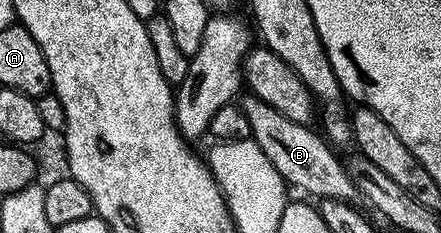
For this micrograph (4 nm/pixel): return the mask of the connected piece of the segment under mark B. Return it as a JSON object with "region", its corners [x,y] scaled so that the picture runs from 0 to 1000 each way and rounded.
{"region":[[[562,412],[556,425],[549,451],[567,515],[569,597],[585,618],[585,635],[594,635],[603,687],[635,742],[635,760],[655,803],[673,798],[676,811],[710,833],[710,854],[717,858],[755,850],[769,867],[791,867],[810,893],[828,880],[823,811],[812,781],[807,798],[805,773],[780,734],[778,704],[762,682],[762,652],[719,562],[717,579],[705,558],[705,536],[655,515],[651,498],[639,498],[639,481],[612,464],[612,446],[583,421]]]}

